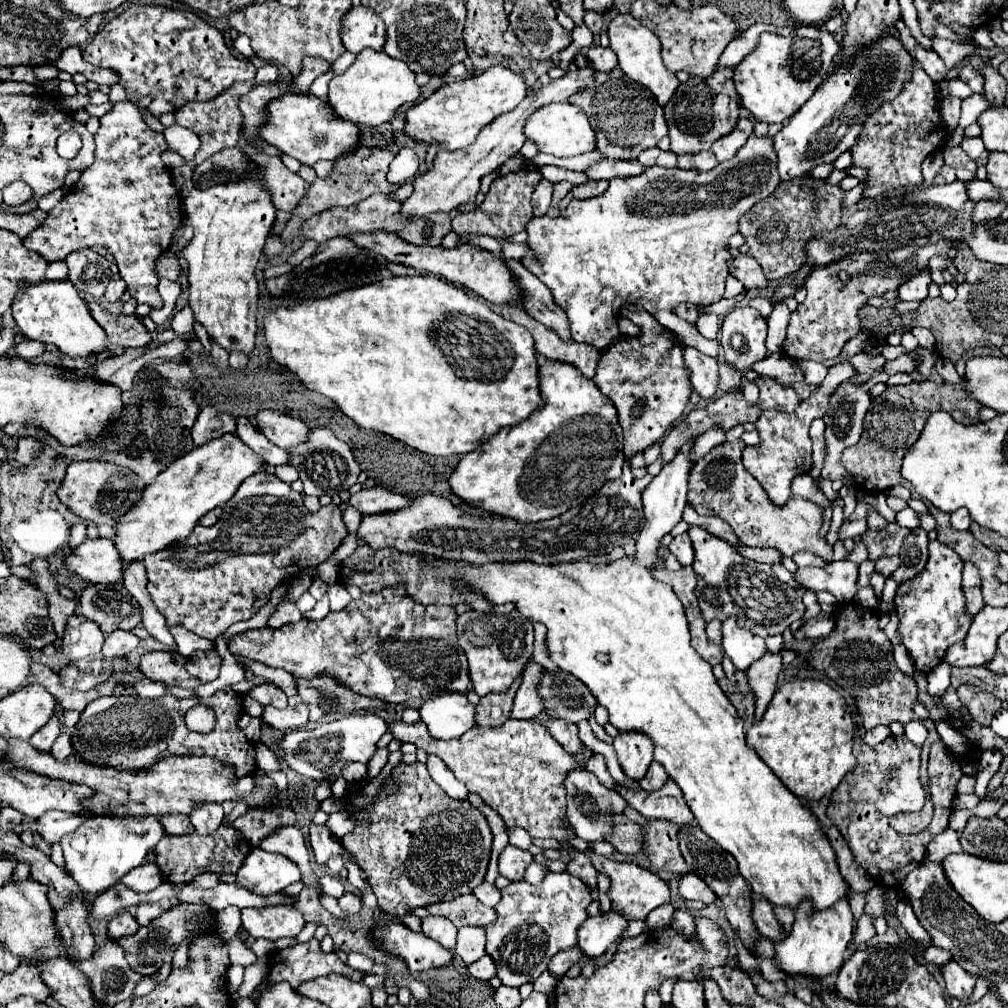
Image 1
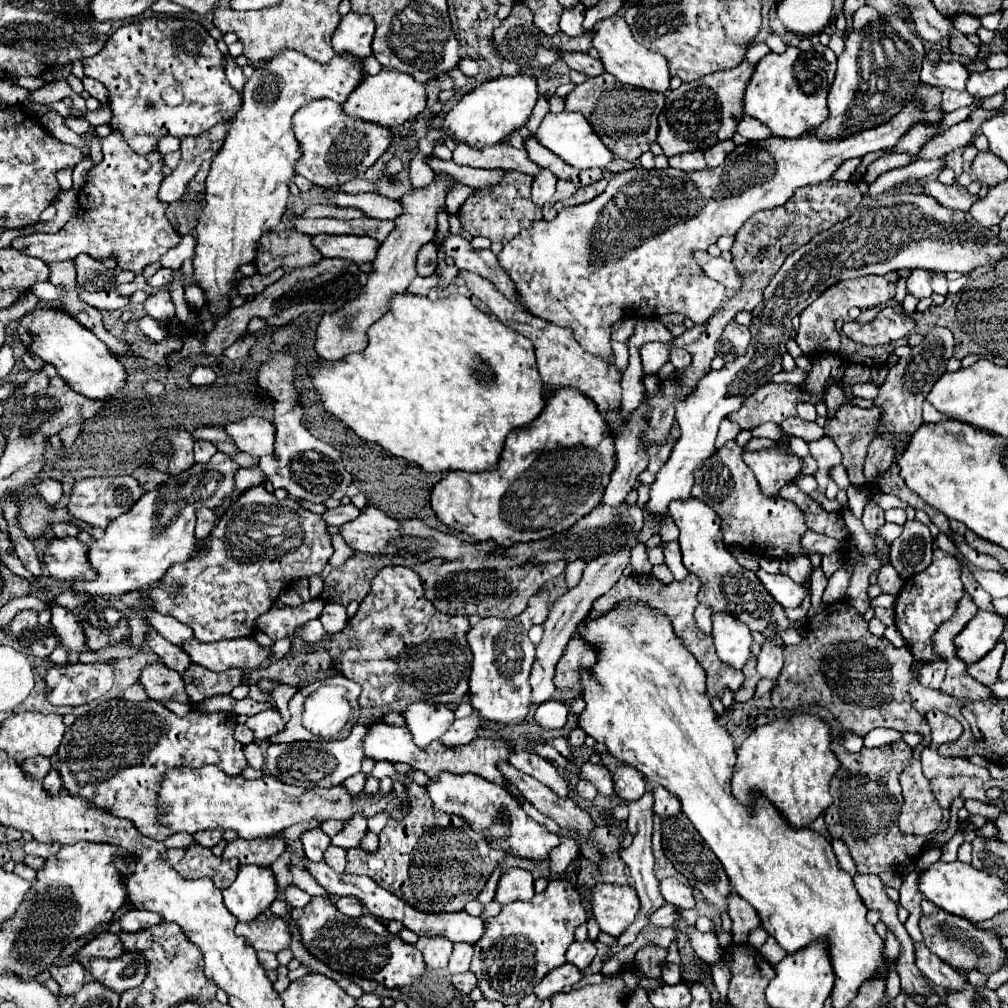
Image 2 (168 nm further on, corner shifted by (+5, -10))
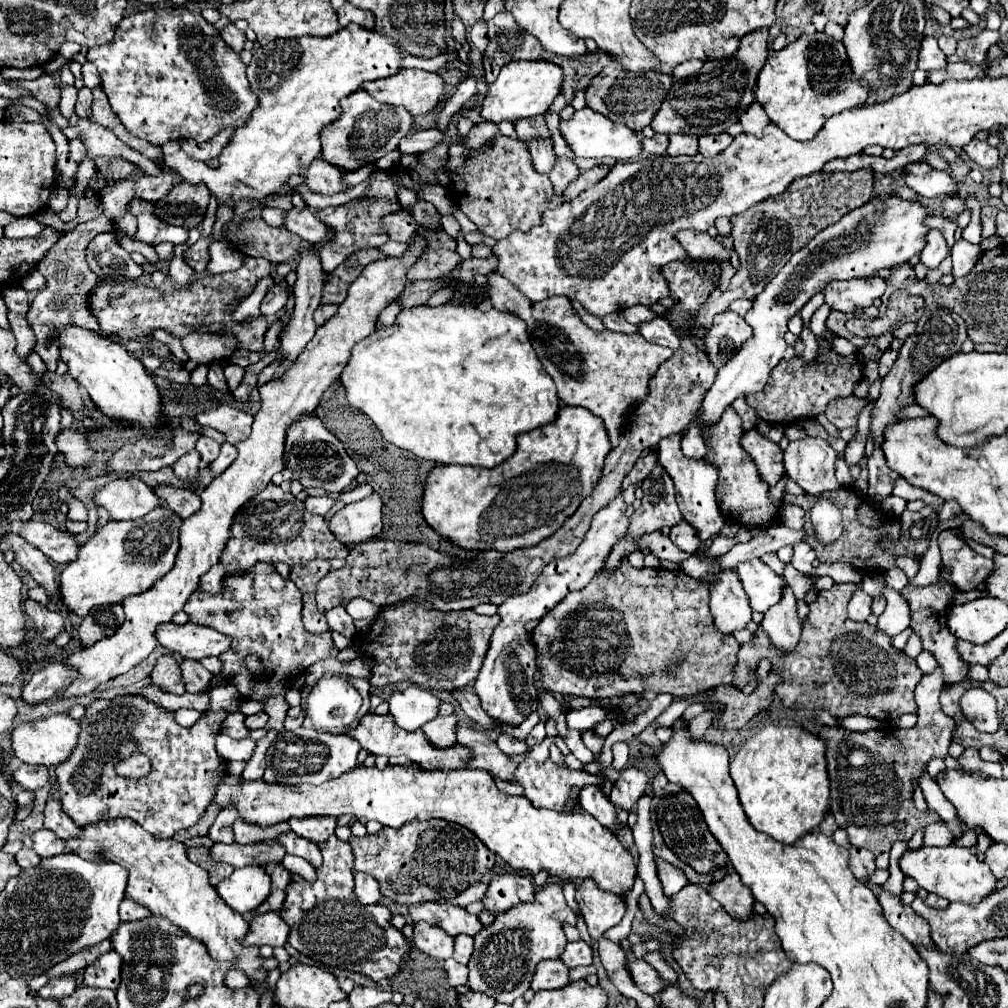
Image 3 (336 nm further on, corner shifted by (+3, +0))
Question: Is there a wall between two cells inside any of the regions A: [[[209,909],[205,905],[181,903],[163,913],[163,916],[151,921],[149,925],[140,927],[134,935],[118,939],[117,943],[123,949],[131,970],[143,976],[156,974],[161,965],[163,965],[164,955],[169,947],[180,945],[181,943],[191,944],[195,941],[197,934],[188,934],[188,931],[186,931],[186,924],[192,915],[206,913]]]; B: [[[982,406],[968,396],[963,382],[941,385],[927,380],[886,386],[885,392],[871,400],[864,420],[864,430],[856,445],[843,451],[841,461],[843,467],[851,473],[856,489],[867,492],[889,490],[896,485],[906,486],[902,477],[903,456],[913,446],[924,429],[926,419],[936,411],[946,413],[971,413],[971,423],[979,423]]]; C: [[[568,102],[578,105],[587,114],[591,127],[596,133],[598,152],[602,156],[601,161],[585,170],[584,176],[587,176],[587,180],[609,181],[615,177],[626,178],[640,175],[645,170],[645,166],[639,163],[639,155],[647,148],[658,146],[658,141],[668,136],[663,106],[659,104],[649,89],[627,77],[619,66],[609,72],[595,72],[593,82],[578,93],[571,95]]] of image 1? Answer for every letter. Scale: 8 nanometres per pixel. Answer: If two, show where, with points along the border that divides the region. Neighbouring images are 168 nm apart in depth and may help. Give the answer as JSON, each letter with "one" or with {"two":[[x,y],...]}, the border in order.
{"A":"one","B":"one","C":{"two":[[602,158],[620,159],[637,160]]}}

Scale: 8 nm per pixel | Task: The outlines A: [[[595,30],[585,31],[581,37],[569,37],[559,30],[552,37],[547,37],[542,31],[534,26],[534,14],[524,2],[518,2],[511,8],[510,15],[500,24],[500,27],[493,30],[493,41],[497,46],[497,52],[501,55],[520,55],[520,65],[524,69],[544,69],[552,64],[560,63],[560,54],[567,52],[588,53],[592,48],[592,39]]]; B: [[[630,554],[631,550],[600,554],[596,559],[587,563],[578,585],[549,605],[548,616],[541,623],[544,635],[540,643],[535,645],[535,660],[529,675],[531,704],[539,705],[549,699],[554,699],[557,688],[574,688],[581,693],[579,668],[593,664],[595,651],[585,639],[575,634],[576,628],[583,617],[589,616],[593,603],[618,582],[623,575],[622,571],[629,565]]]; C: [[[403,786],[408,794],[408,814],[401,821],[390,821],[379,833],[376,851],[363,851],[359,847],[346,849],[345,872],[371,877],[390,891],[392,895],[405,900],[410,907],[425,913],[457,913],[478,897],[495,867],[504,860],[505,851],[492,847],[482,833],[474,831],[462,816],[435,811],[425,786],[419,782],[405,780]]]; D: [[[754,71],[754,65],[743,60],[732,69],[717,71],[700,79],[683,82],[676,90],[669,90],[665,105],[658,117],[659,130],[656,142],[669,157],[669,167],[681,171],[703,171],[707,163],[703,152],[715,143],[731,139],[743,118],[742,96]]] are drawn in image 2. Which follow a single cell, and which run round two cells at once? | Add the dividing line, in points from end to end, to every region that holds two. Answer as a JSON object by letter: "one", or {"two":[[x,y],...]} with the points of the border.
{"A":"one","B":{"two":[[575,635],[565,644],[563,652],[557,661],[552,679],[557,687]]},"C":"one","D":{"two":[[702,152],[698,150],[687,151],[669,158]]}}

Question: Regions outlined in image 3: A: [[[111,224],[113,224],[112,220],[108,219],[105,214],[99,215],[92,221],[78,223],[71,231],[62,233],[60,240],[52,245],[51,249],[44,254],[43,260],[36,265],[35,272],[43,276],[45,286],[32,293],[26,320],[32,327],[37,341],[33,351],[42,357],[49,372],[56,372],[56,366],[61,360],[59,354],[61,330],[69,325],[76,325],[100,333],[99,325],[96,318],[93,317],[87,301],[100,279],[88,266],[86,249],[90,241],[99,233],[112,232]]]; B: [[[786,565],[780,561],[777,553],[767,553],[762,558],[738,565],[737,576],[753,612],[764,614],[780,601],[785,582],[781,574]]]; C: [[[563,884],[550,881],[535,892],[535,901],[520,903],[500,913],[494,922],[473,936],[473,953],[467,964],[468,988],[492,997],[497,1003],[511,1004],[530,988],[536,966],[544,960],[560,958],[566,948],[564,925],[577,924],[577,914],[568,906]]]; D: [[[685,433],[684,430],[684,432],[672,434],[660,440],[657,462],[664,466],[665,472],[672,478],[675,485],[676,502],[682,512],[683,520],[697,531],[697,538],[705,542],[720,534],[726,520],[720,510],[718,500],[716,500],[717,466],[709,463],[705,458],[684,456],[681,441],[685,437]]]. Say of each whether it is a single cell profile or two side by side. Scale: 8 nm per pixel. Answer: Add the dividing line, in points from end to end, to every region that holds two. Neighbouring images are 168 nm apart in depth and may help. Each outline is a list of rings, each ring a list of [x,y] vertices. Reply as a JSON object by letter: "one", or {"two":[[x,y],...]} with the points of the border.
{"A":"one","B":{"two":[[760,560],[770,568],[780,575]]},"C":"one","D":"one"}

